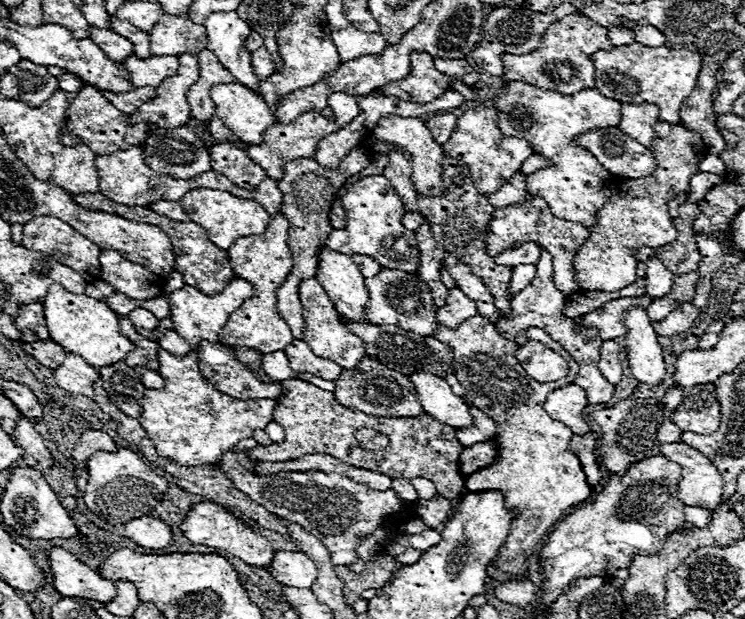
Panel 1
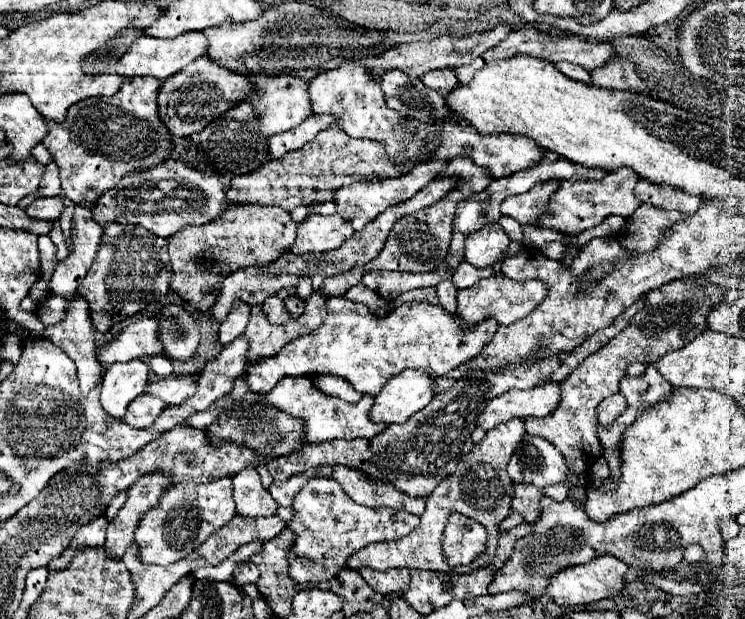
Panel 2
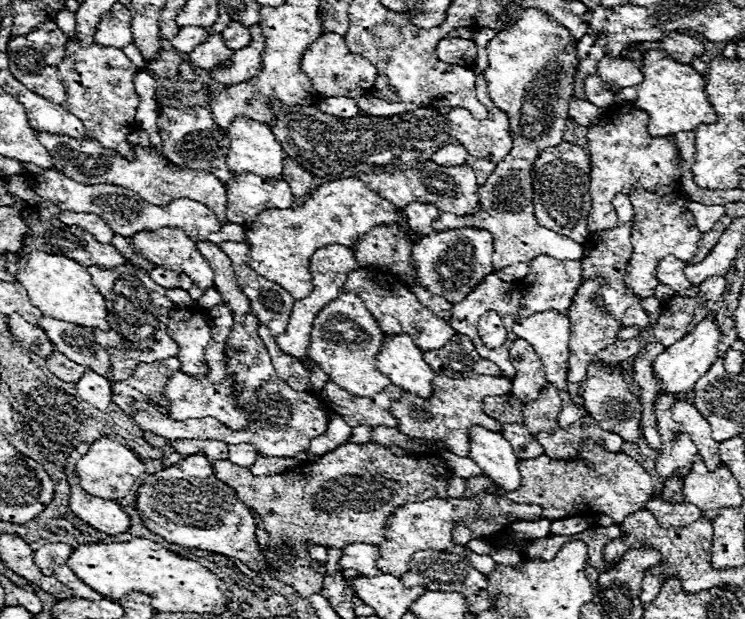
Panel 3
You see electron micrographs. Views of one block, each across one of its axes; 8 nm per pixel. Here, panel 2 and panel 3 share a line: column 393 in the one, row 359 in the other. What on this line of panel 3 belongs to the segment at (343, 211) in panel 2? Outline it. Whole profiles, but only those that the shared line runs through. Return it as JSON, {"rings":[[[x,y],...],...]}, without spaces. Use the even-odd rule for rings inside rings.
{"rings":[[[174,310],[168,322],[168,334],[180,346],[180,362],[184,374],[208,374],[206,348],[212,342],[210,328],[200,312],[194,310]]]}

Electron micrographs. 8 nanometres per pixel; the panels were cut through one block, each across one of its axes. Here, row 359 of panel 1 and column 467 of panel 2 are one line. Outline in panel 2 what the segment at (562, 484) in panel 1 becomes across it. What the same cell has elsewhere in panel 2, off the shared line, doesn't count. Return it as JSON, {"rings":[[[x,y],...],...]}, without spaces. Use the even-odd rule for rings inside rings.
{"rings":[[[510,420],[510,422],[504,422],[504,424],[498,424],[496,428],[488,430],[486,436],[482,438],[482,442],[478,442],[466,456],[464,460],[460,460],[460,464],[456,466],[456,472],[452,476],[446,476],[438,486],[436,486],[436,492],[432,492],[432,496],[428,496],[428,502],[426,502],[426,510],[424,514],[420,516],[420,524],[418,528],[414,528],[408,536],[402,536],[400,540],[386,540],[386,542],[380,542],[380,544],[368,544],[368,548],[362,548],[360,552],[352,554],[348,558],[348,568],[352,570],[362,570],[362,568],[372,568],[372,570],[392,570],[392,568],[426,568],[426,570],[442,570],[442,572],[470,572],[474,568],[482,568],[486,566],[490,560],[492,560],[492,554],[498,546],[498,524],[508,516],[510,512],[510,500],[512,500],[512,480],[508,478],[506,474],[506,464],[516,448],[516,444],[522,440],[522,436],[526,434],[524,430],[524,420]],[[452,512],[460,512],[476,522],[480,522],[486,530],[488,530],[488,546],[486,546],[486,552],[484,555],[478,556],[472,564],[468,566],[455,567],[453,570],[448,566],[446,558],[442,554],[442,548],[440,548],[440,536],[442,536],[442,530],[446,526],[446,520]]]}

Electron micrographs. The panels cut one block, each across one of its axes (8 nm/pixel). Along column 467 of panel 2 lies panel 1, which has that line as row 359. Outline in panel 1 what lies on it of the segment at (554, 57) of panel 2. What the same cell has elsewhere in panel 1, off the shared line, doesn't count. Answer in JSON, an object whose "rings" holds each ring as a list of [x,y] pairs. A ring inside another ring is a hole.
{"rings":[[[66,354],[66,360],[54,370],[54,378],[60,388],[72,392],[72,394],[82,394],[88,398],[94,398],[92,390],[92,380],[100,378],[98,372],[84,362],[84,358],[76,354]]]}

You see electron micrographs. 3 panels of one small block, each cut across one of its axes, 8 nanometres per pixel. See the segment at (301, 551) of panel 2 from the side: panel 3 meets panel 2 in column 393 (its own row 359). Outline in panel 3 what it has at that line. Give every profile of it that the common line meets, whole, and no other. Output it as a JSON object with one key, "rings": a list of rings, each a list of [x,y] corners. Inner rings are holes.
{"rings":[[[518,338],[509,345],[510,362],[516,368],[516,378],[512,380],[512,394],[520,398],[522,404],[528,404],[540,398],[544,386],[548,386],[546,370],[532,350],[532,346]]]}

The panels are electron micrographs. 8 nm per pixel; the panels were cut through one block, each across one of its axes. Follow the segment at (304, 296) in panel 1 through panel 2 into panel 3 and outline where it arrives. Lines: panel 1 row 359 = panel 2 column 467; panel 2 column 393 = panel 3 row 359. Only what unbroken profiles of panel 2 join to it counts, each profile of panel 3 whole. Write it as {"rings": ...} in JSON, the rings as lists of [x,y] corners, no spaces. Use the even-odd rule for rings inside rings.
{"rings":[[[342,290],[340,296],[320,314],[316,316],[316,322],[312,324],[312,342],[308,348],[308,358],[324,368],[324,372],[330,376],[332,382],[336,382],[342,390],[348,390],[352,396],[370,398],[378,392],[382,392],[388,384],[392,384],[378,368],[376,368],[376,356],[384,348],[384,332],[378,328],[372,314],[364,308],[364,302],[352,294]]]}

